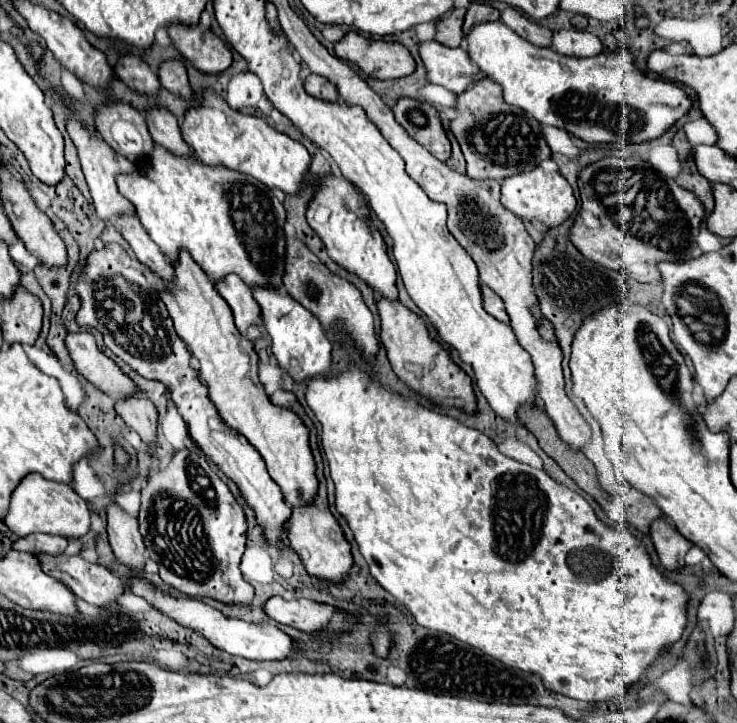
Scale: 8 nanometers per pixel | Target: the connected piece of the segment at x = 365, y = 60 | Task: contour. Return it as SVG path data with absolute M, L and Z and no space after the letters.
M347 32L345 38L335 44L335 54L341 60L355 62L365 74L379 80L403 78L415 70L415 60L403 44L371 40L359 32Z

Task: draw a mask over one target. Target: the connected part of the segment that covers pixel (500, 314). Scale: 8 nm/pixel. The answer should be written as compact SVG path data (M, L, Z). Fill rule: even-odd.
M481 284L481 296L483 296L483 308L493 316L497 318L499 322L509 322L509 316L505 312L505 304L503 300L485 284Z

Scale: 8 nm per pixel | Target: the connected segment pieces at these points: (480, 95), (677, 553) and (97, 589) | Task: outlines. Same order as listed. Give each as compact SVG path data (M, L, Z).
M489 78L477 80L469 90L459 94L457 112L459 116L451 120L451 132L463 150L469 178L501 180L529 172L551 158L551 148L543 138L541 122L525 110L507 104L503 100L503 88Z
M657 518L651 522L651 540L665 570L673 574L679 572L685 564L683 558L693 544L689 544L689 540L685 540L673 526L669 526L665 518Z
M35 552L35 558L41 560L41 568L43 568L45 574L53 576L61 584L65 584L77 598L81 598L81 600L85 600L85 602L89 602L93 606L101 608L101 606L107 606L111 602L117 602L117 596L121 596L125 592L123 582L111 570L107 570L101 564L85 562L79 554L77 556L67 556L67 554L51 556L51 554L37 554Z

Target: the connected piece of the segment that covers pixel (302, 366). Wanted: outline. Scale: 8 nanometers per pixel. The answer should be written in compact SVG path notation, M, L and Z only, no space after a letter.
M255 286L251 290L253 298L261 306L261 318L265 322L267 332L271 334L271 348L279 366L287 370L297 382L303 382L317 374L327 374L331 368L331 342L327 340L319 320L297 300L293 300L285 292L279 292L277 288Z

